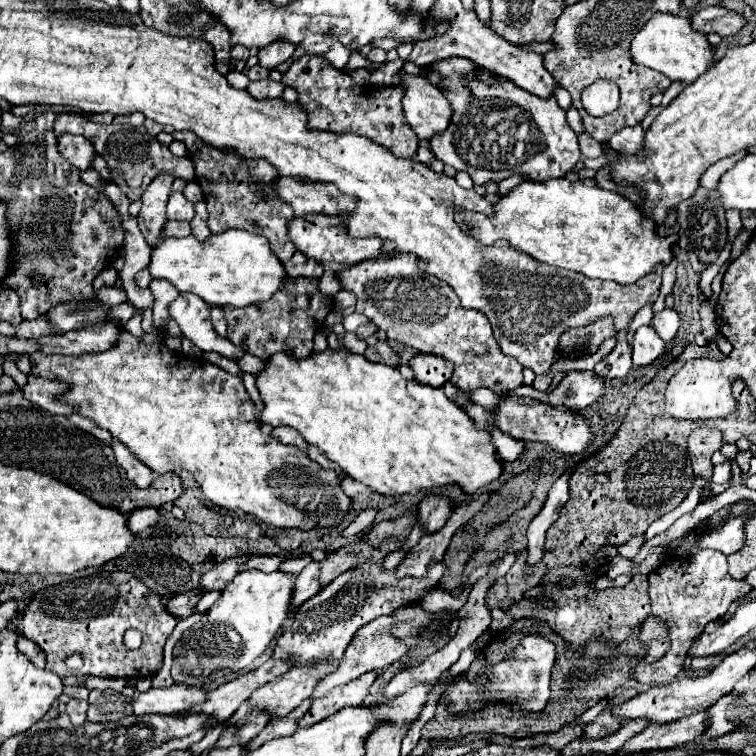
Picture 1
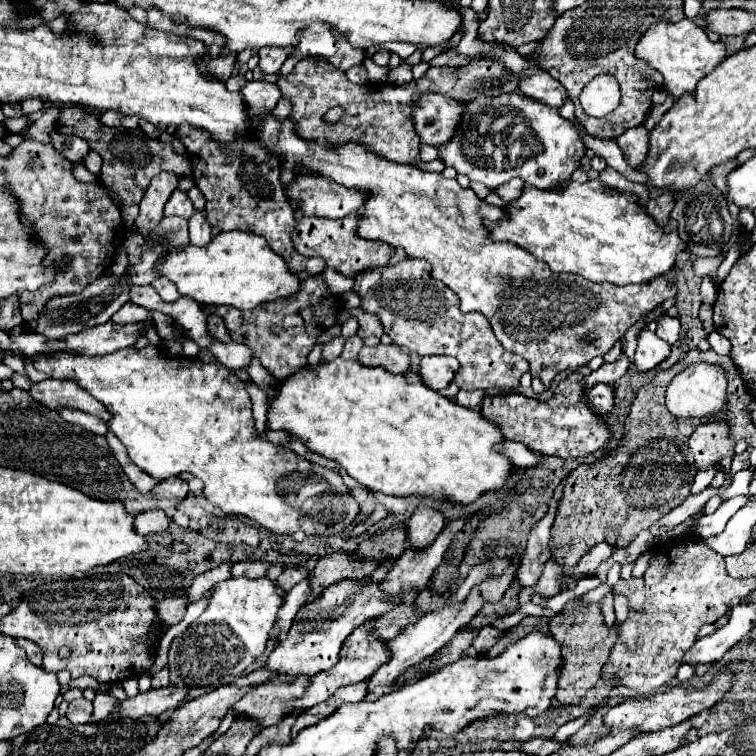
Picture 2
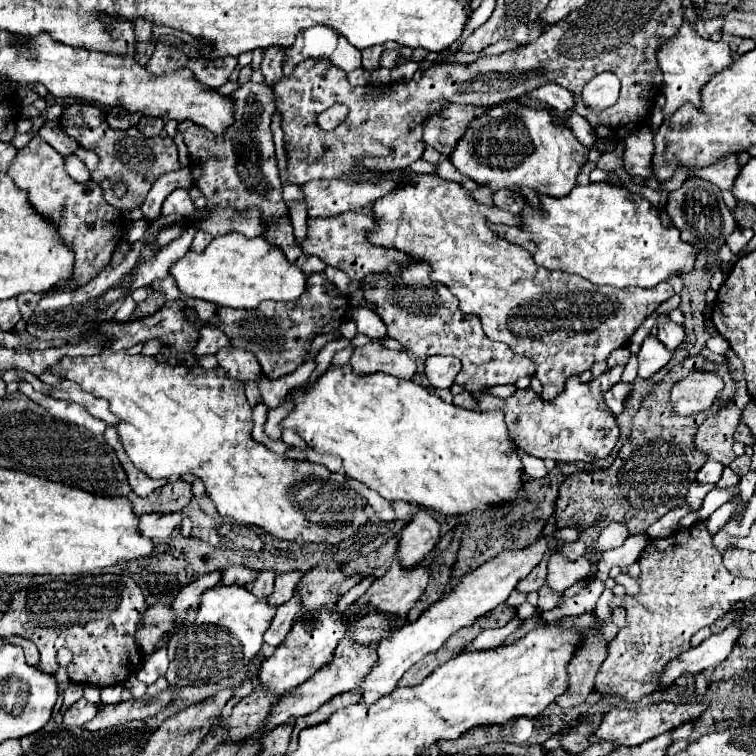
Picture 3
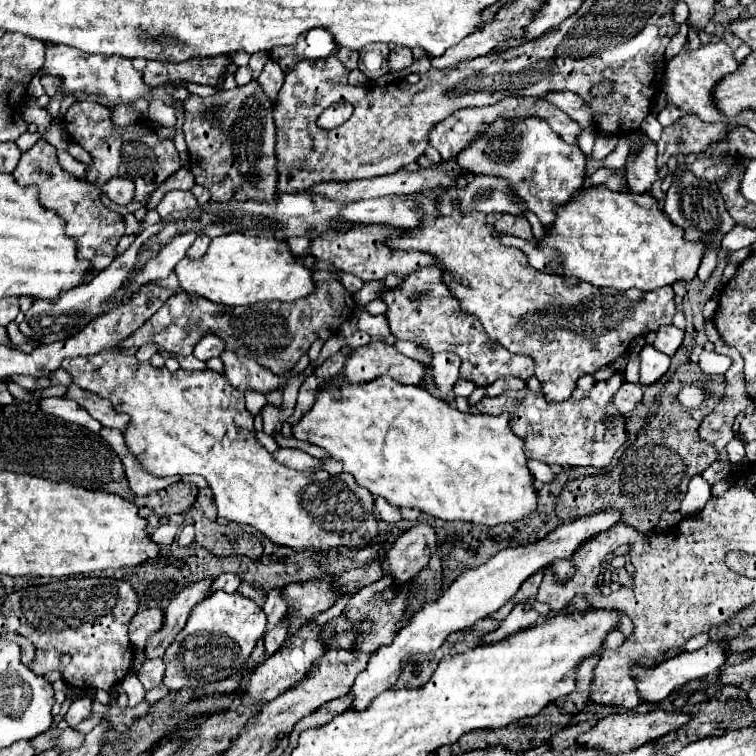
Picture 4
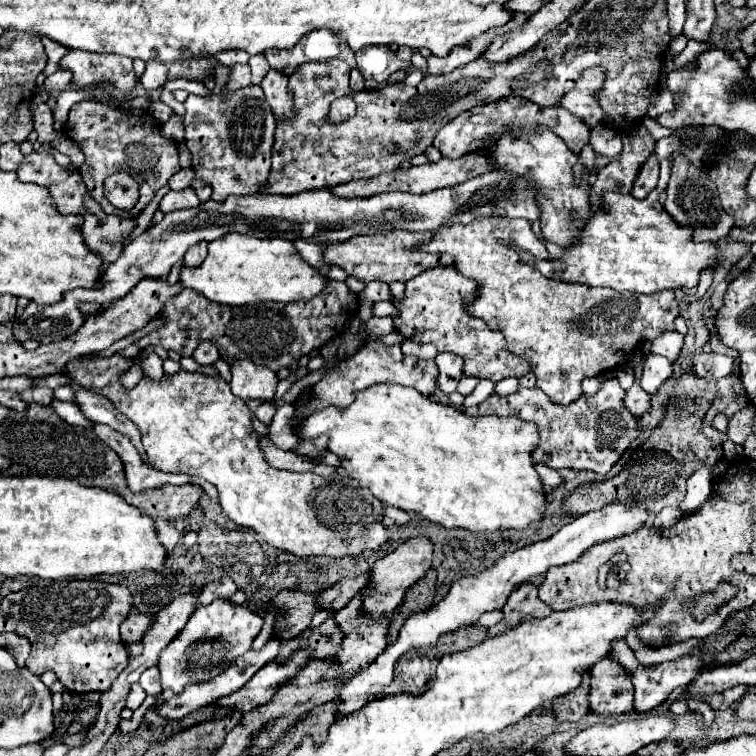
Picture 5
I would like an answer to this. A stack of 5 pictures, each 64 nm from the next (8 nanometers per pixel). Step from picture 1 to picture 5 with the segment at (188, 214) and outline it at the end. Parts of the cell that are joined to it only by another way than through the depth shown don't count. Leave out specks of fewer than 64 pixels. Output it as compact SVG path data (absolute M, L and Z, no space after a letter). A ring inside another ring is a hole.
M186 188L186 190L180 190L180 192L170 190L160 202L160 210L164 214L168 214L168 212L174 212L174 210L182 210L182 208L196 208L198 204L200 204L200 200L198 200L198 196L192 188Z

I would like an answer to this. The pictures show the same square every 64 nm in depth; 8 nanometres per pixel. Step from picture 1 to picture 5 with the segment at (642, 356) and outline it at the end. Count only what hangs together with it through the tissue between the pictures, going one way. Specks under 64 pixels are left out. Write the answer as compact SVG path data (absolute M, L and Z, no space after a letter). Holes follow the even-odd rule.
M646 354L646 362L644 362L644 374L640 380L640 386L648 392L648 394L656 394L660 390L660 386L672 376L672 364L668 364L668 360L664 360L662 356L650 356Z

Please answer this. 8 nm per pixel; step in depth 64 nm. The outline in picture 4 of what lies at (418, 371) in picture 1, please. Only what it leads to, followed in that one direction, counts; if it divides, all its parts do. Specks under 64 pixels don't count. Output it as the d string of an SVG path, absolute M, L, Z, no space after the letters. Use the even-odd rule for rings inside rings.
M440 352L434 354L434 360L430 364L432 376L434 376L434 384L438 386L438 390L442 394L452 392L456 380L460 378L460 356L452 354L452 352Z

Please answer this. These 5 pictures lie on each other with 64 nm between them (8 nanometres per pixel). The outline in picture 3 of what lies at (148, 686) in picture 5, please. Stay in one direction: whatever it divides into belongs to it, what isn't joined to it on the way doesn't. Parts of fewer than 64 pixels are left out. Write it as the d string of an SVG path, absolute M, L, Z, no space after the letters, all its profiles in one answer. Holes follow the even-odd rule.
M167 646L151 655L145 655L142 667L136 672L136 678L147 686L154 683L160 676L165 675L169 666Z

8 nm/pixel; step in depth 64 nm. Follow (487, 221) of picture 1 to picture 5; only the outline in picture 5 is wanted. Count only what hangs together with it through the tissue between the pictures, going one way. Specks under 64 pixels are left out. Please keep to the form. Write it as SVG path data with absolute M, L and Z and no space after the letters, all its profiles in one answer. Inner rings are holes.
M671 162L660 163L660 176L654 192L638 200L630 194L606 192L606 210L594 212L582 232L578 246L566 250L558 262L532 262L546 278L560 282L576 282L586 286L606 286L612 290L628 290L636 294L654 294L662 290L694 288L704 268L718 268L722 256L712 242L694 242L692 228L680 226L660 204L658 197L667 188Z

